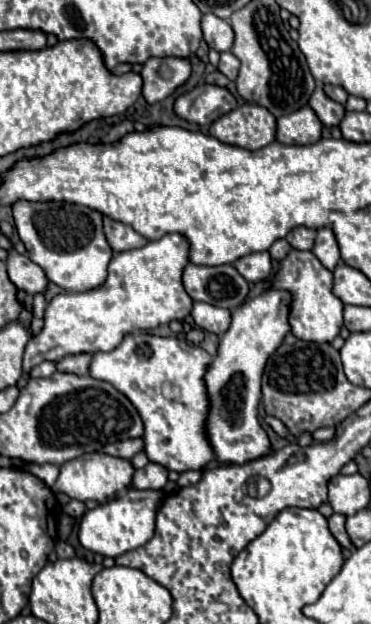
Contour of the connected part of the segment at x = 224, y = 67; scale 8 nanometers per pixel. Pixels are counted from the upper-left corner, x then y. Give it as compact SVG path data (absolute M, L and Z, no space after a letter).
M222 52L222 54L220 54L218 70L220 70L222 74L226 74L230 80L236 80L238 68L240 68L240 60L238 60L232 52Z

